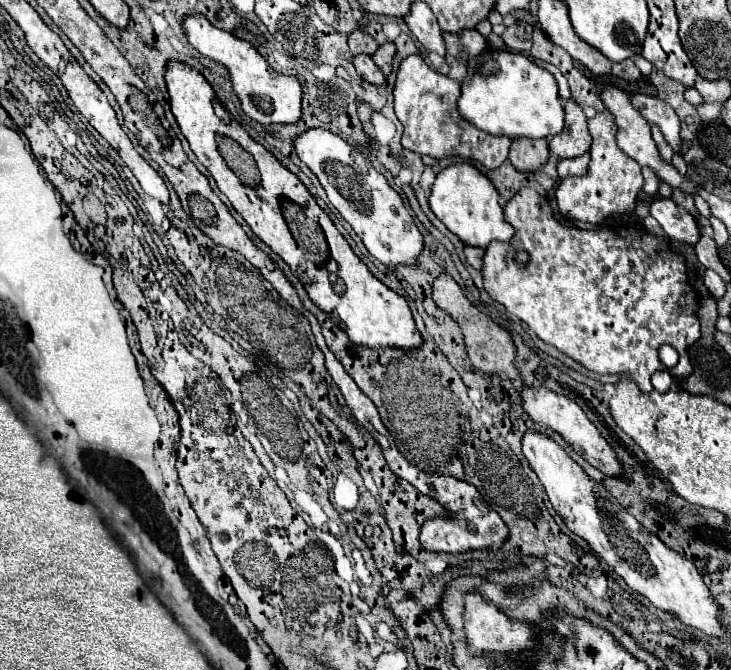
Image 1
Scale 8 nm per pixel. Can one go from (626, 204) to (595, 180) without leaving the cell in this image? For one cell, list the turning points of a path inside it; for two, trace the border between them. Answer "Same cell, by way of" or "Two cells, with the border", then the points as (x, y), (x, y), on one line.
Same cell, by way of (612, 194)

